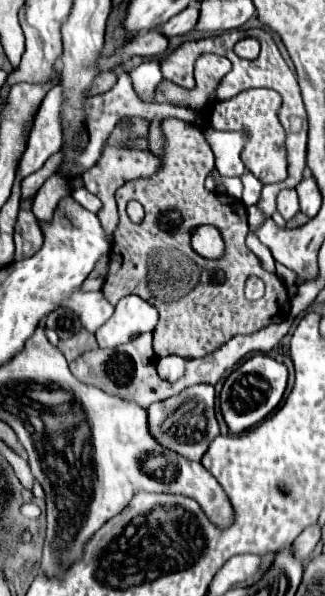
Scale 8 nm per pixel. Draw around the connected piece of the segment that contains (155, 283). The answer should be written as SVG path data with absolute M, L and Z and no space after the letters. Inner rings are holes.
M165 119L161 123L161 131L165 137L165 147L163 147L163 155L159 157L161 165L157 173L151 177L133 179L121 185L115 193L119 205L119 225L115 229L113 253L121 255L121 265L117 269L111 269L103 285L103 295L113 305L117 305L127 295L139 295L143 299L151 299L151 303L159 311L159 323L157 329L153 331L155 355L157 357L179 355L185 359L197 359L217 351L235 335L257 333L263 327L267 327L271 321L283 317L283 305L289 305L289 295L279 275L265 271L261 267L261 259L257 259L257 255L253 255L245 245L249 223L247 223L247 207L243 205L243 201L231 195L221 195L205 189L203 185L205 177L209 175L209 169L213 169L215 165L213 165L213 151L205 141L203 133L191 123L179 119ZM131 199L137 199L145 207L145 219L139 225L135 225L125 213L125 205ZM199 225L215 225L217 229L221 229L221 235L227 245L227 253L223 259L209 261L191 249L191 245L187 243L187 233L191 233L191 229ZM251 275L261 277L267 285L267 293L259 301L247 301L243 293L245 281Z

